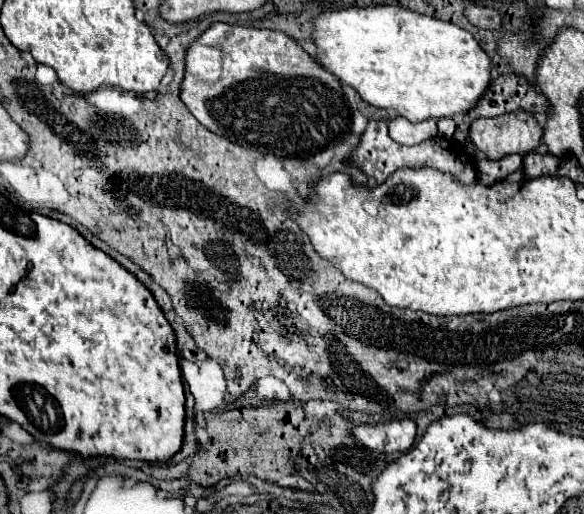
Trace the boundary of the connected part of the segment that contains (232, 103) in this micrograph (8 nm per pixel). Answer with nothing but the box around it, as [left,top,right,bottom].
[180,23,352,157]

